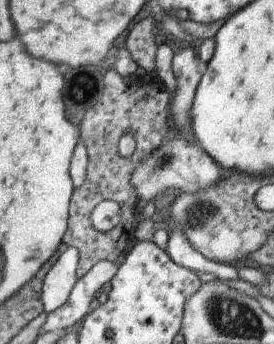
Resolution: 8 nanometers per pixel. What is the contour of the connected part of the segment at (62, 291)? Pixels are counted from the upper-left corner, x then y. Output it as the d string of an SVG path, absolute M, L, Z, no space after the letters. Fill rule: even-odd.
M69 247L61 253L57 262L47 273L42 284L42 303L49 314L67 302L71 291L79 279L79 253L75 247Z

